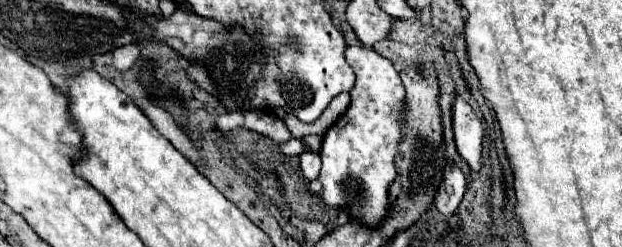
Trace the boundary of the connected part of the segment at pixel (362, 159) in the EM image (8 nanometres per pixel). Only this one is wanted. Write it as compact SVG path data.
M355 45L345 49L345 61L351 65L355 71L355 85L349 91L351 93L351 103L347 111L329 127L329 131L323 137L321 145L321 183L323 183L323 193L321 197L329 207L335 209L345 209L349 211L349 217L353 221L359 221L367 227L377 227L389 211L389 201L387 201L387 187L395 179L395 165L393 159L397 155L397 147L401 141L401 123L403 123L403 113L405 113L405 89L401 83L399 73L395 71L393 63L373 49Z

